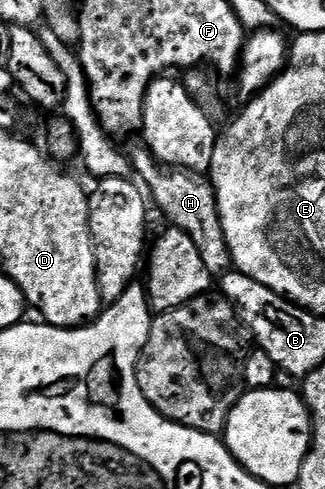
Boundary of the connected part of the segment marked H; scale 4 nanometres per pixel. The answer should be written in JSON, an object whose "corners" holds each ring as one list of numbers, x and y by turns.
{"corners":[[139,148,130,153,131,168,135,176,146,186,154,205,156,200,157,207,164,212,167,224,171,228,186,231,186,235,194,239,194,245,202,255,202,263,206,263,206,271,210,271,213,275,229,272,234,264,222,229,222,219,218,215,218,199,211,180,207,176,190,173,186,169,169,171,152,156,148,148]]}

